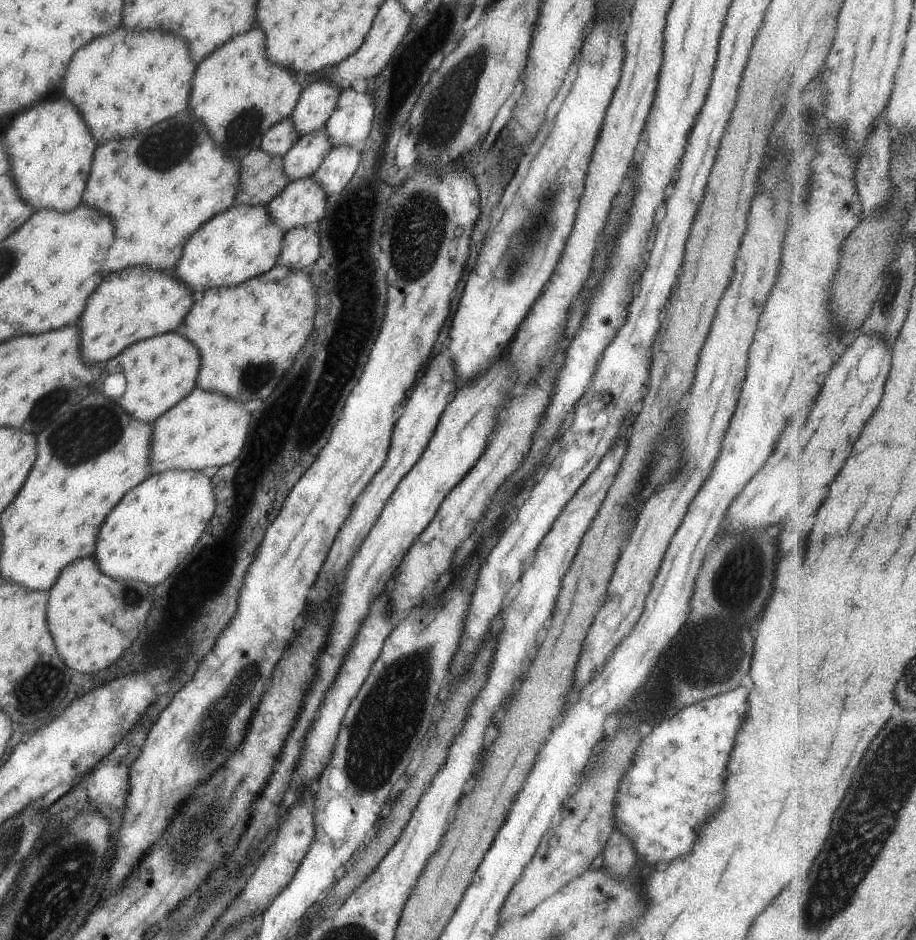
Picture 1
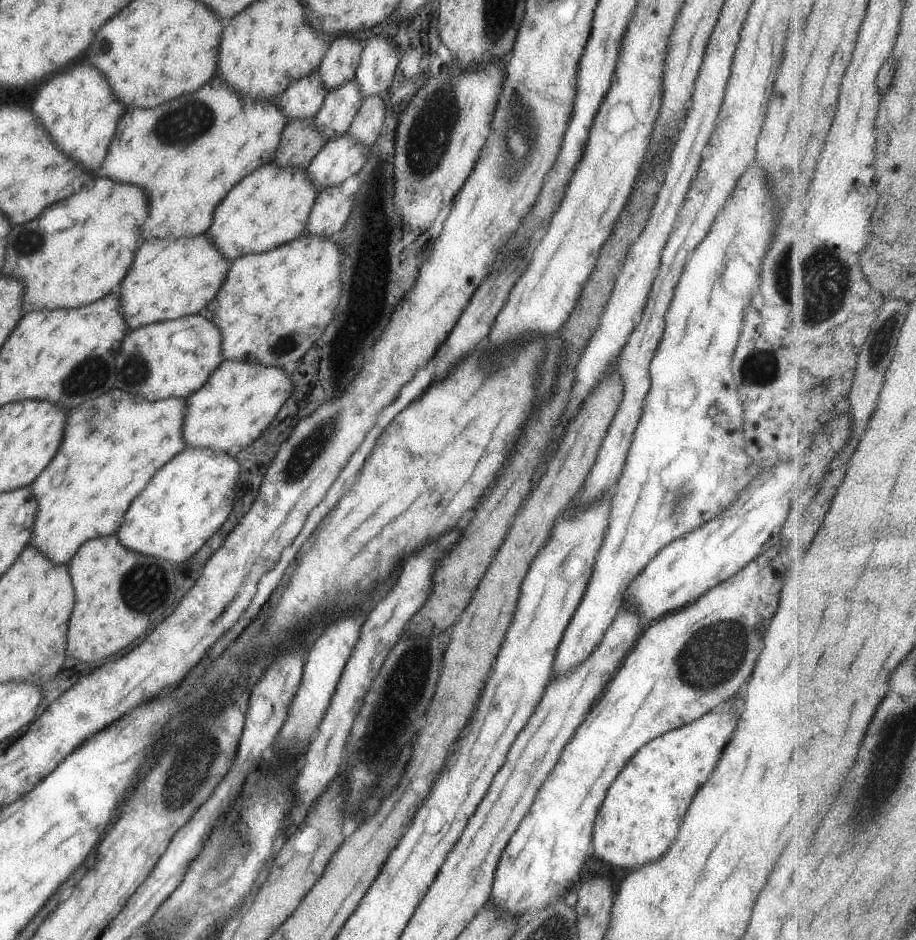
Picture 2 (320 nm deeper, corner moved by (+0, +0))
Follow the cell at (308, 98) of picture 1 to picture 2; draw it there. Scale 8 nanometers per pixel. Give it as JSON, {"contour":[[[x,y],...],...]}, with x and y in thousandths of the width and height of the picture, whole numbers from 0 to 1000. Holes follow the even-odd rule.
{"contour":[[[383,36],[361,40],[346,72],[356,98],[386,83],[394,54],[395,47]]]}

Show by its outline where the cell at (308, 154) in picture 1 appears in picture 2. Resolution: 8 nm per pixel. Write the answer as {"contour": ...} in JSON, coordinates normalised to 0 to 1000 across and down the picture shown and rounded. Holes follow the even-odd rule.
{"contour":[[[388,84],[357,97],[341,128],[347,144],[357,151],[377,141],[394,110],[395,102]]]}

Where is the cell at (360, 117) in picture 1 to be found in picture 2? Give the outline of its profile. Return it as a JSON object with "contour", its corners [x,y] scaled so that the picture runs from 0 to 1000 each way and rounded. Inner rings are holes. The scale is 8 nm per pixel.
{"contour":[[[405,38],[395,46],[392,68],[386,79],[395,106],[403,101],[418,101],[429,83],[433,67],[437,65],[437,53],[418,38]]]}

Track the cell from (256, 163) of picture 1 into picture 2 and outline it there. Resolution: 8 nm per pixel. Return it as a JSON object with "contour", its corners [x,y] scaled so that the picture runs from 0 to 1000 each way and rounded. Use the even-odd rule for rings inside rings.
{"contour":[[[342,126],[316,127],[306,143],[296,173],[306,178],[334,180],[356,149],[347,144]]]}

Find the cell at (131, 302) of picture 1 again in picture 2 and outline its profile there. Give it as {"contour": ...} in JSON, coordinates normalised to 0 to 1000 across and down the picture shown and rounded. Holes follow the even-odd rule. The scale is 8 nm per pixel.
{"contour":[[[225,248],[197,254],[182,252],[180,255],[182,257],[160,255],[156,260],[152,260],[139,291],[126,309],[126,313],[130,311],[131,330],[141,347],[140,352],[159,345],[218,333],[237,313],[251,284],[252,278],[238,268],[237,263],[228,255]]]}

